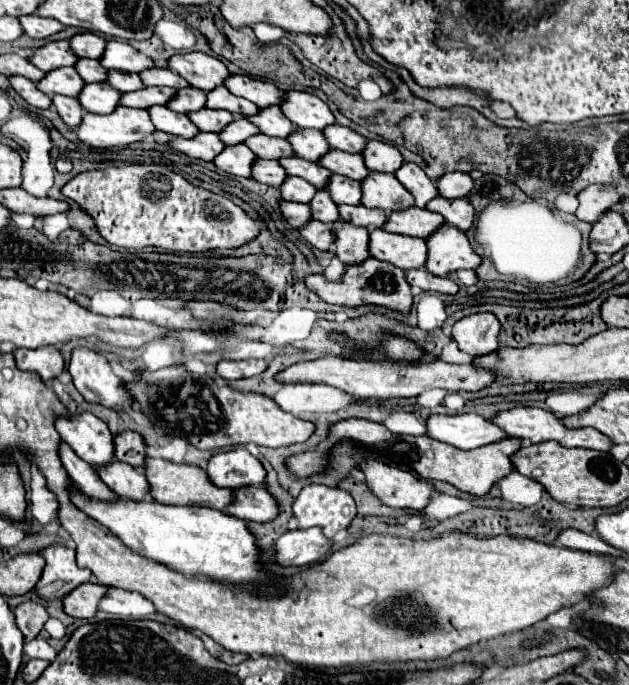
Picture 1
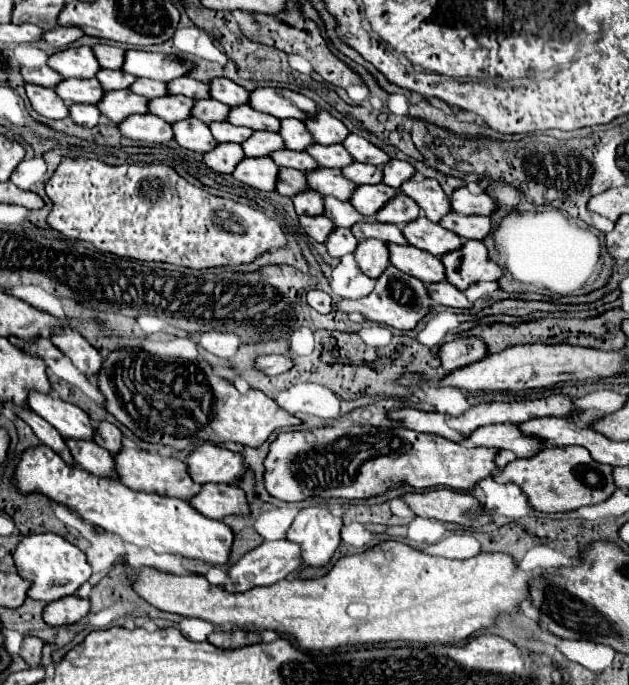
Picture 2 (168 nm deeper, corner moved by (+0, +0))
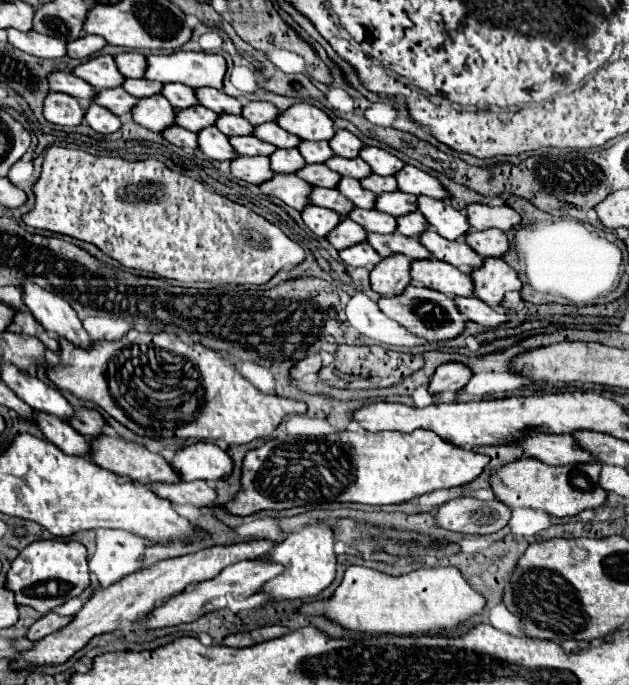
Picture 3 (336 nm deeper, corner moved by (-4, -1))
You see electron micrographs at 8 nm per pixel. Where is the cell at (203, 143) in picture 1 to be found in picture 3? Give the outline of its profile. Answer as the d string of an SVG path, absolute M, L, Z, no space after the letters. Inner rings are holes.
M236 156L230 160L230 174L252 184L260 184L272 176L266 156Z

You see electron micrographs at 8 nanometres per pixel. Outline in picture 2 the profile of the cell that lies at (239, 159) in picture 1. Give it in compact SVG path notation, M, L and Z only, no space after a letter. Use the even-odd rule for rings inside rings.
M246 157L234 171L234 179L258 189L258 191L274 191L276 189L276 173L280 173L280 167L270 159L252 159Z

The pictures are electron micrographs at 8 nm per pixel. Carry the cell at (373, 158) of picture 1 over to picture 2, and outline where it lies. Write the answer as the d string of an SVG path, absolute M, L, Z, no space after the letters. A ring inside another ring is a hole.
M398 159L388 161L382 167L382 171L384 171L384 183L394 189L400 189L400 185L408 181L408 177L416 175L416 169L408 161L398 161Z

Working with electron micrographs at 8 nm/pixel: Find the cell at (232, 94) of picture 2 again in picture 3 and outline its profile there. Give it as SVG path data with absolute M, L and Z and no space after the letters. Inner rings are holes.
M250 100L246 106L242 106L242 116L250 122L250 124L260 124L260 122L268 122L268 120L276 120L280 114L280 110L270 104L270 102L258 102L258 100Z

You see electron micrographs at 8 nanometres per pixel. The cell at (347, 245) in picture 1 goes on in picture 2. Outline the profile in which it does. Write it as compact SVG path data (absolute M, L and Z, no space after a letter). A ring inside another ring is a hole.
M360 241L356 253L356 263L362 269L364 275L368 275L370 279L380 277L380 273L384 273L384 269L390 265L388 261L388 243L384 241Z

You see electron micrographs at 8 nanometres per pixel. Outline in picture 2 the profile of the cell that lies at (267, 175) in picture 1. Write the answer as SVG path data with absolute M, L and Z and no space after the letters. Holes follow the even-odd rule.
M282 167L276 191L286 195L286 197L294 197L294 195L298 195L302 191L308 191L308 181L304 181L304 173L302 171Z

